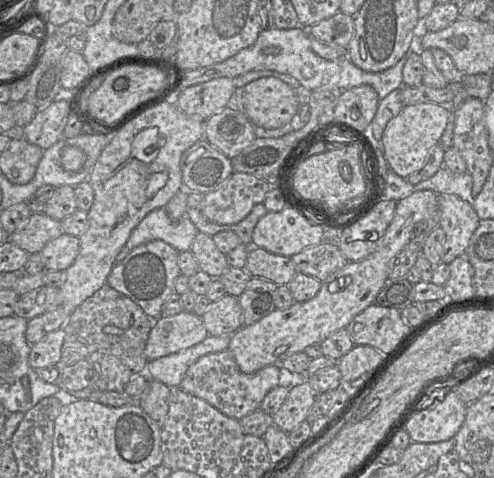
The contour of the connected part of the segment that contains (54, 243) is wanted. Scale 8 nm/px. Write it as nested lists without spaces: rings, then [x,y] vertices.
[[[62,233],[50,240],[40,251],[46,270],[65,271],[79,252],[79,237]]]

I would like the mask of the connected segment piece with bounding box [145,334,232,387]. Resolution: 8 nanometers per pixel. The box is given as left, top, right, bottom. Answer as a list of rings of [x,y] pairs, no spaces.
[[[232,334],[208,335],[203,341],[148,362],[146,374],[168,387],[179,387],[188,368],[200,357],[228,349]]]

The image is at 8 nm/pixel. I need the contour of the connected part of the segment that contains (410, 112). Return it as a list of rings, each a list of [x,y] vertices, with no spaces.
[[[433,103],[404,106],[401,112],[387,123],[382,136],[382,151],[389,168],[405,179],[420,171],[430,150],[439,144],[450,120],[451,111],[448,105]]]

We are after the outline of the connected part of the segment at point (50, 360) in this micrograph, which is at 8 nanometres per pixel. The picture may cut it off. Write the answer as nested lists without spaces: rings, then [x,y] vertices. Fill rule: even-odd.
[[[59,328],[32,344],[29,365],[35,370],[55,366],[61,358],[64,337],[64,328]]]

